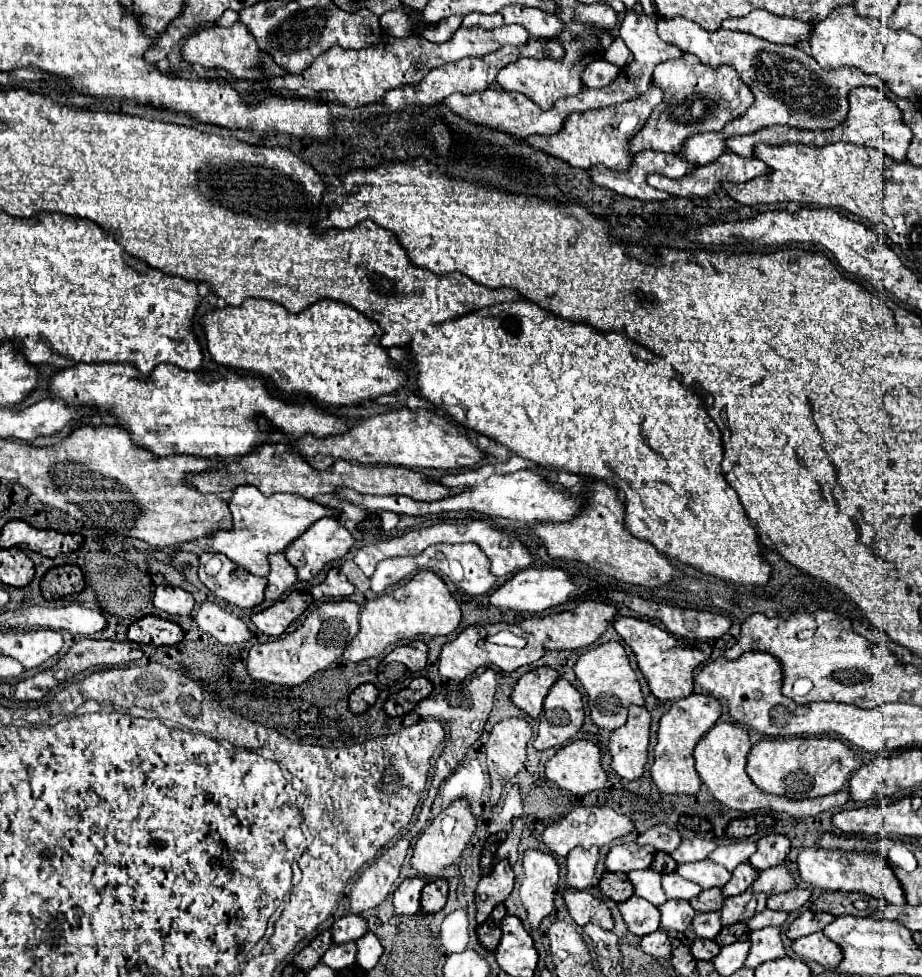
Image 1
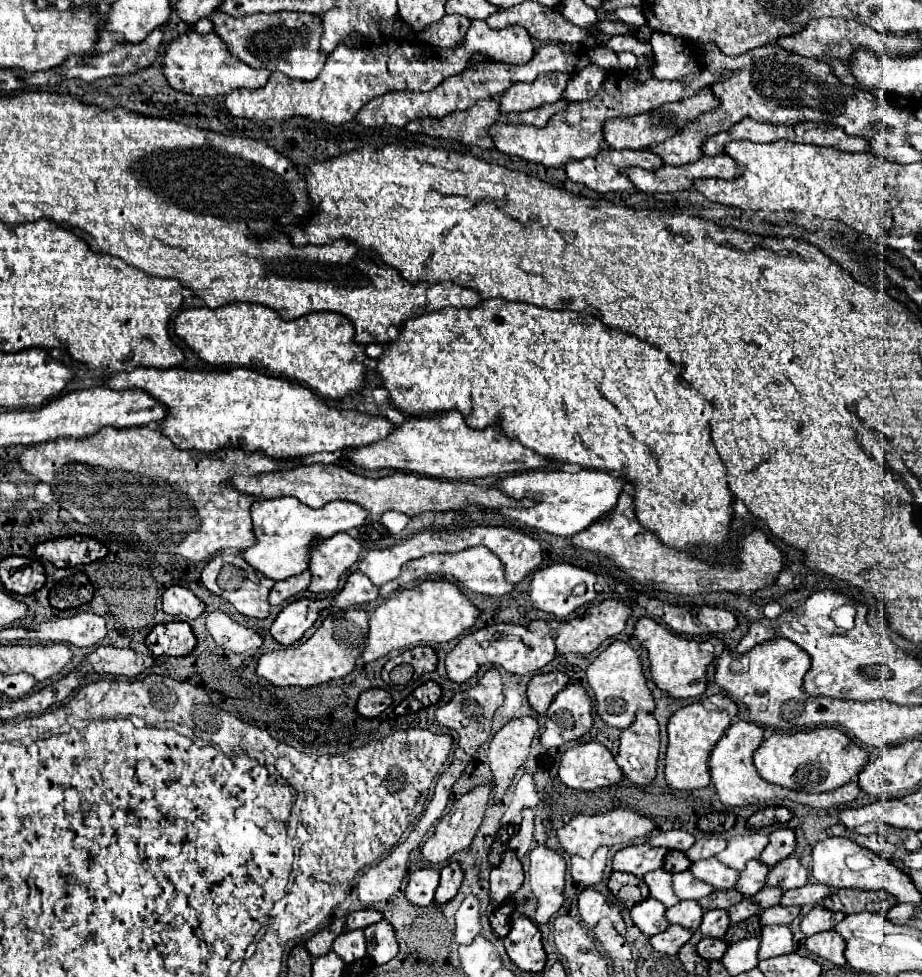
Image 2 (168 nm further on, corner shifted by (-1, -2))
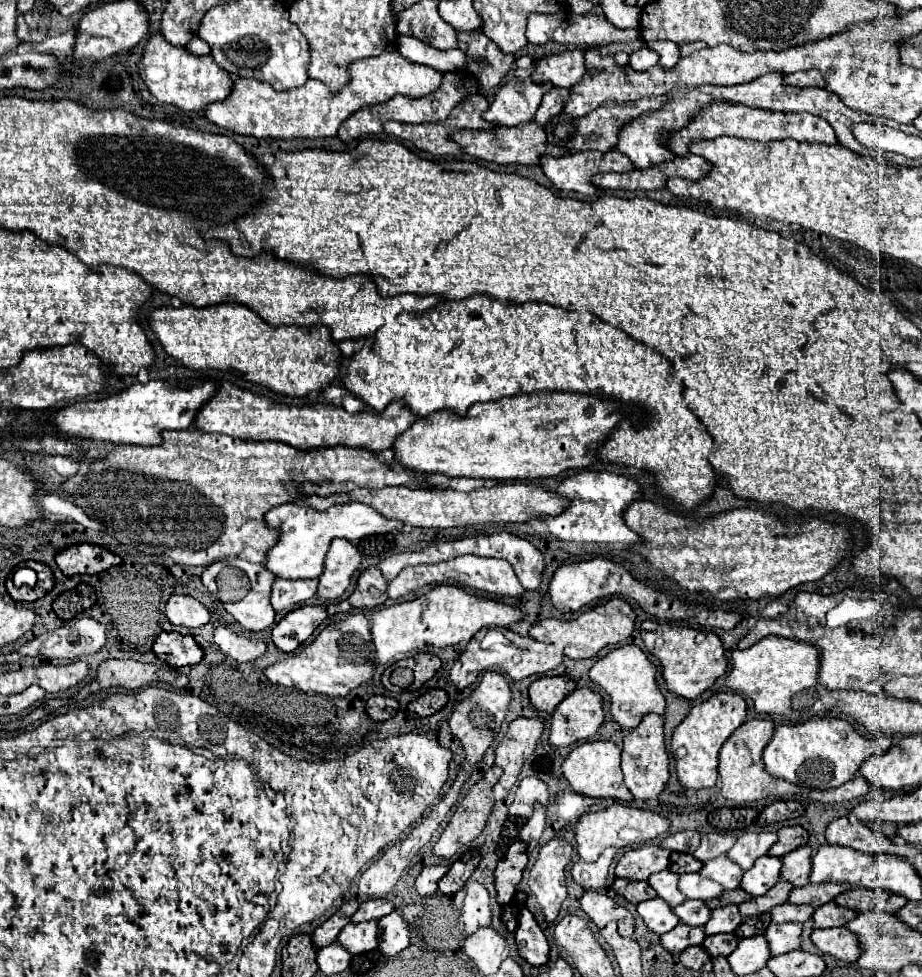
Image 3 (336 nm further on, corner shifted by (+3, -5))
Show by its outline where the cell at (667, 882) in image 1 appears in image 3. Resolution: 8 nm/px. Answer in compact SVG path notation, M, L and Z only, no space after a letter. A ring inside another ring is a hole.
M683 873L679 881L679 889L687 899L703 899L703 901L721 897L721 893L725 891L723 885L719 885L713 879L701 877L699 873Z

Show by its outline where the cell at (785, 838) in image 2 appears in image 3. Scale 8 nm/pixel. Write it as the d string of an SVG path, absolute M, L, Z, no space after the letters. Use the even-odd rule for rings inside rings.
M781 827L779 829L779 841L769 849L771 855L775 857L783 857L789 851L805 845L809 841L809 833L805 827Z

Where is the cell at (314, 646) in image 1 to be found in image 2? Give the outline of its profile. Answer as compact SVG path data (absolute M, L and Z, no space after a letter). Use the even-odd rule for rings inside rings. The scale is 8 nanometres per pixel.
M361 608L341 610L339 618L329 614L317 632L303 644L283 646L281 650L267 652L257 662L257 676L275 686L299 686L309 688L321 682L329 682L349 674L355 668L357 656L367 644L367 612Z

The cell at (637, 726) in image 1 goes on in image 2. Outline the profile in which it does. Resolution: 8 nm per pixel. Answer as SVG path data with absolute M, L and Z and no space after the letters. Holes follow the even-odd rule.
M637 712L635 722L621 732L617 766L633 784L649 784L657 772L659 724L653 714Z

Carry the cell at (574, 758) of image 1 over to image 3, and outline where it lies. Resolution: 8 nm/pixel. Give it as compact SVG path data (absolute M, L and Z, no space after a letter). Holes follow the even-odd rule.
M593 741L577 745L563 761L563 775L571 787L587 797L615 797L621 801L633 801L633 795L623 783L621 773L621 749L613 741Z

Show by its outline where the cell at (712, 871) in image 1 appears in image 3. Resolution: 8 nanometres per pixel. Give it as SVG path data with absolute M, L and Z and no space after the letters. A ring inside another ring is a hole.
M721 855L721 857L707 861L699 873L717 883L723 883L725 889L737 889L745 871L737 863L727 859L727 855Z

